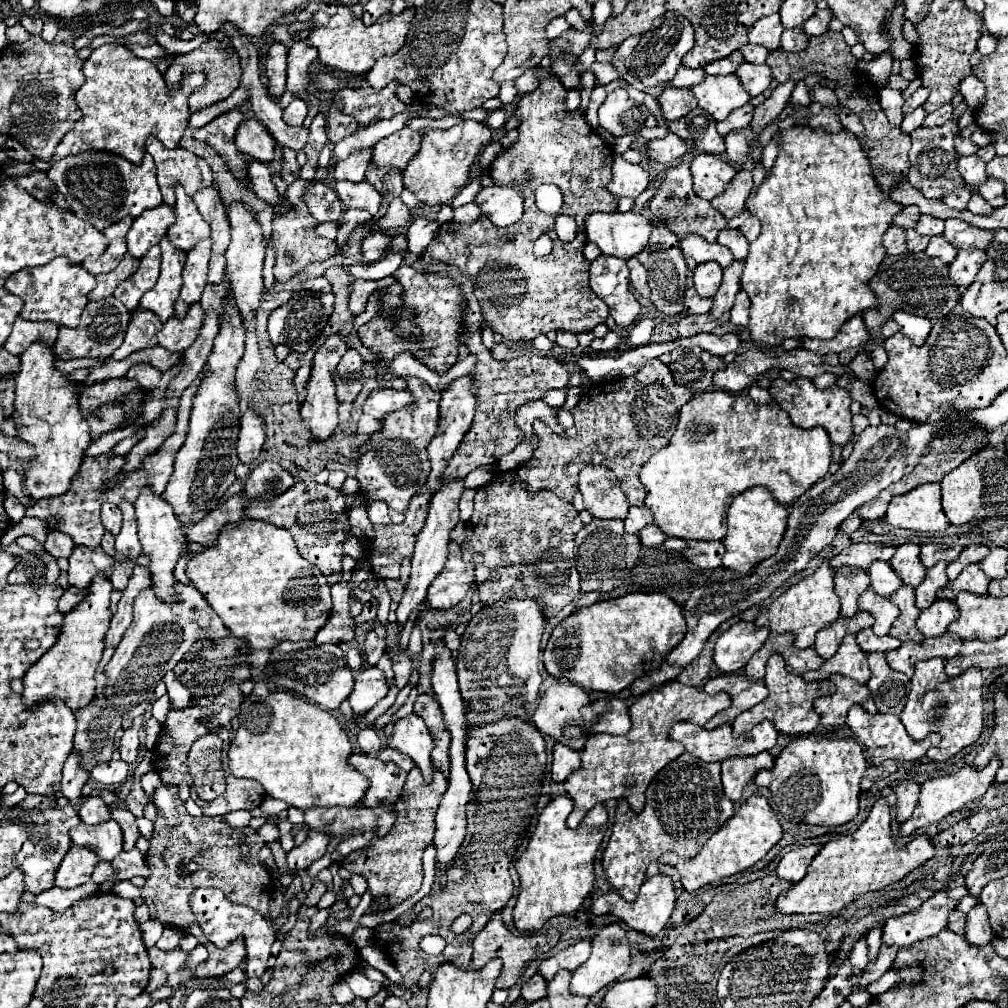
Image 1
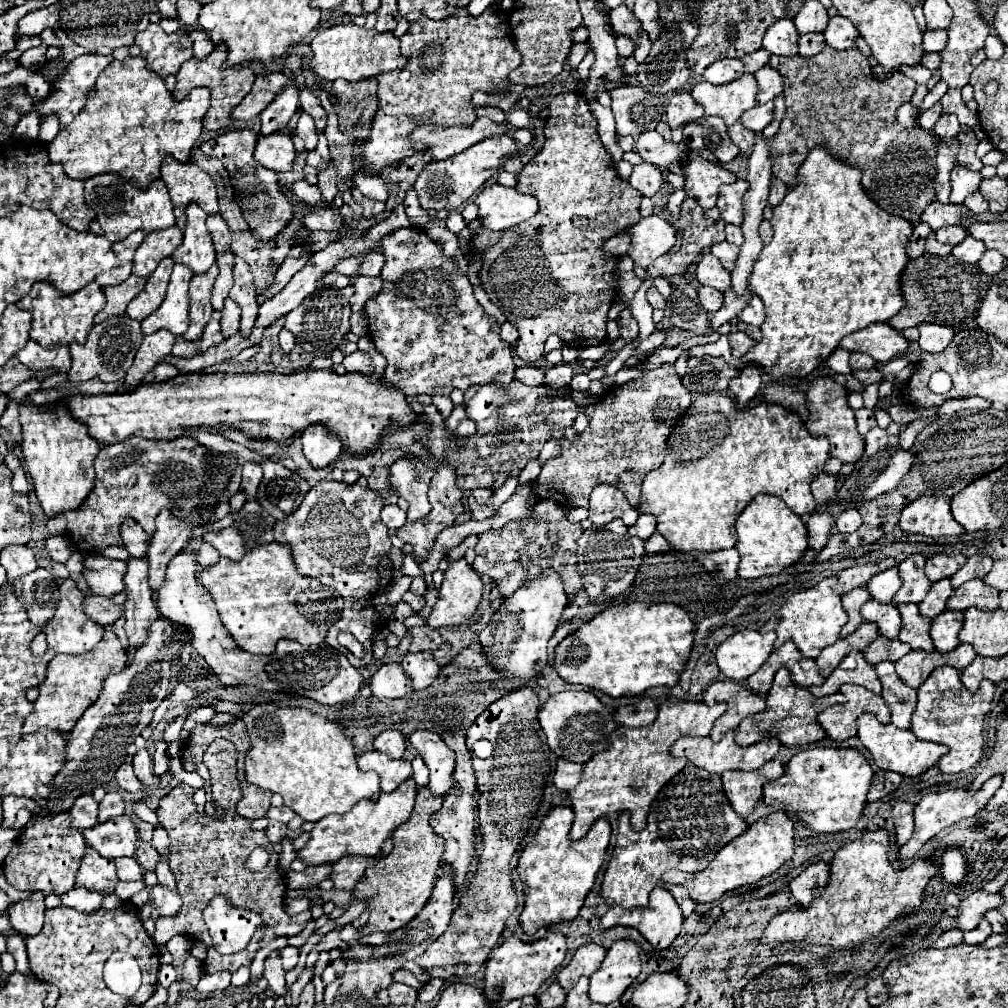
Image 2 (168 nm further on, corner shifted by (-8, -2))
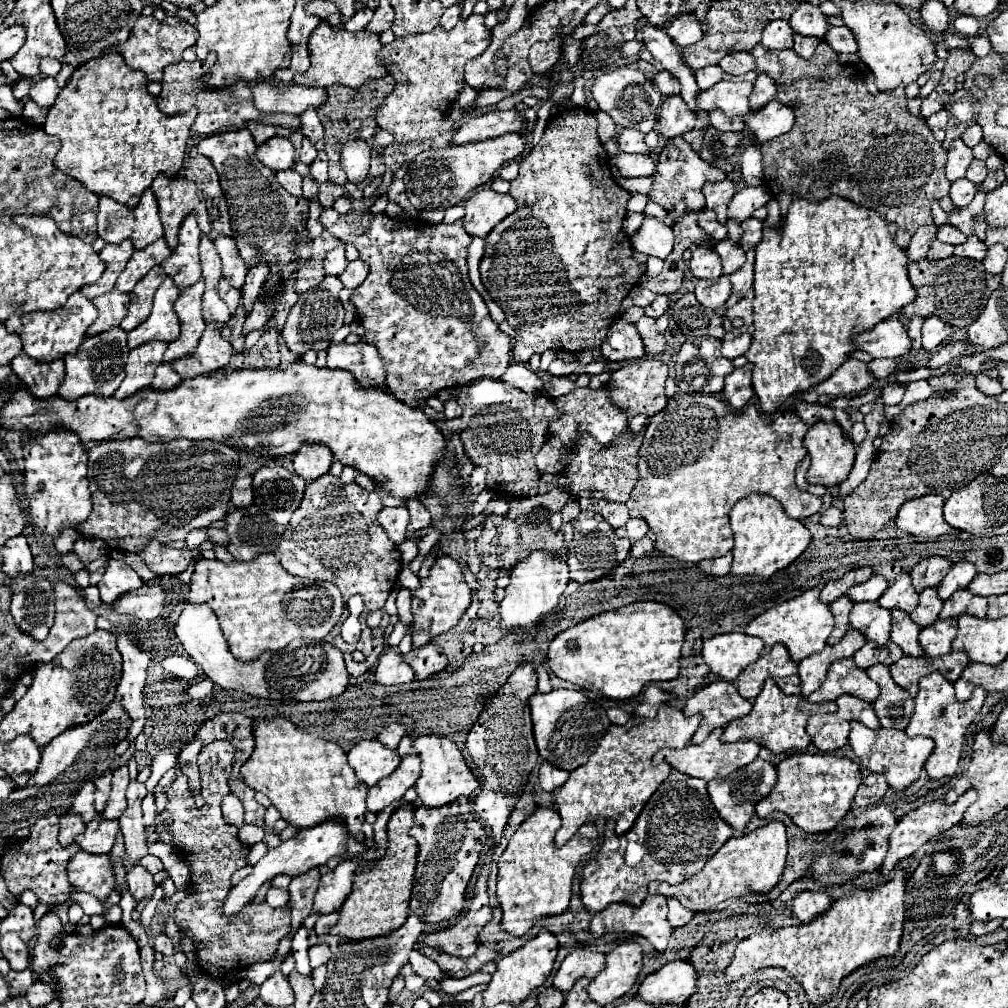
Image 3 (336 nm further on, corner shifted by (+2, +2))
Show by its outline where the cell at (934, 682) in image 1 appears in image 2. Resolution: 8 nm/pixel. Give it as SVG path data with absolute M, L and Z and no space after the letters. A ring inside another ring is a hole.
M947 665L935 669L935 673L931 673L927 677L927 681L917 689L919 701L917 701L917 709L913 713L911 731L915 733L917 739L943 743L949 747L949 755L941 757L937 761L937 765L943 773L967 771L981 759L983 721L985 721L985 715L991 711L993 691L995 691L995 685L991 681L983 681L983 685L979 687L977 693L967 691L959 679L959 671L951 669Z

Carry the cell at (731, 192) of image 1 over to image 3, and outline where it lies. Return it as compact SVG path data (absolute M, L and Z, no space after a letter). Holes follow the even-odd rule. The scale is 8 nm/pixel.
M717 181L717 183L705 183L703 195L707 199L707 207L717 213L717 221L725 223L727 221L727 205L731 197L735 195L735 185L733 181Z

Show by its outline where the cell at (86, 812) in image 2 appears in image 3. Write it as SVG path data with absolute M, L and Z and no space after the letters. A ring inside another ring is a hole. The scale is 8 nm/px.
M65 813L59 823L59 843L69 845L73 843L73 837L83 831L85 831L85 823L81 821L81 817L77 817L77 813Z

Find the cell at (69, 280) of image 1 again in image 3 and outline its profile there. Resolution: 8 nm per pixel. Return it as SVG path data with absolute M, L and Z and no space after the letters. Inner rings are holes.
M73 293L67 303L61 309L55 311L37 311L37 313L13 313L5 323L13 331L19 331L21 341L23 341L23 351L37 359L37 361L53 361L61 359L67 353L75 353L77 347L81 345L87 327L97 319L97 307L81 293Z

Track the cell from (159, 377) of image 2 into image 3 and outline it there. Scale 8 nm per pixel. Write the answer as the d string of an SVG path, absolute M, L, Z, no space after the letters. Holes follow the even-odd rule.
M161 363L157 367L157 373L153 375L153 389L157 391L167 391L167 389L173 389L177 383L181 381L179 373L169 365L169 363Z

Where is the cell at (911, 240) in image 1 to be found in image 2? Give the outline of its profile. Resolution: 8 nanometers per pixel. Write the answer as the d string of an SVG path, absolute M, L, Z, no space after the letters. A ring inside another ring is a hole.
M931 235L931 237L927 239L927 247L925 247L925 251L931 253L931 255L949 255L949 253L951 253L951 245L939 243L939 241L935 239L935 235Z

